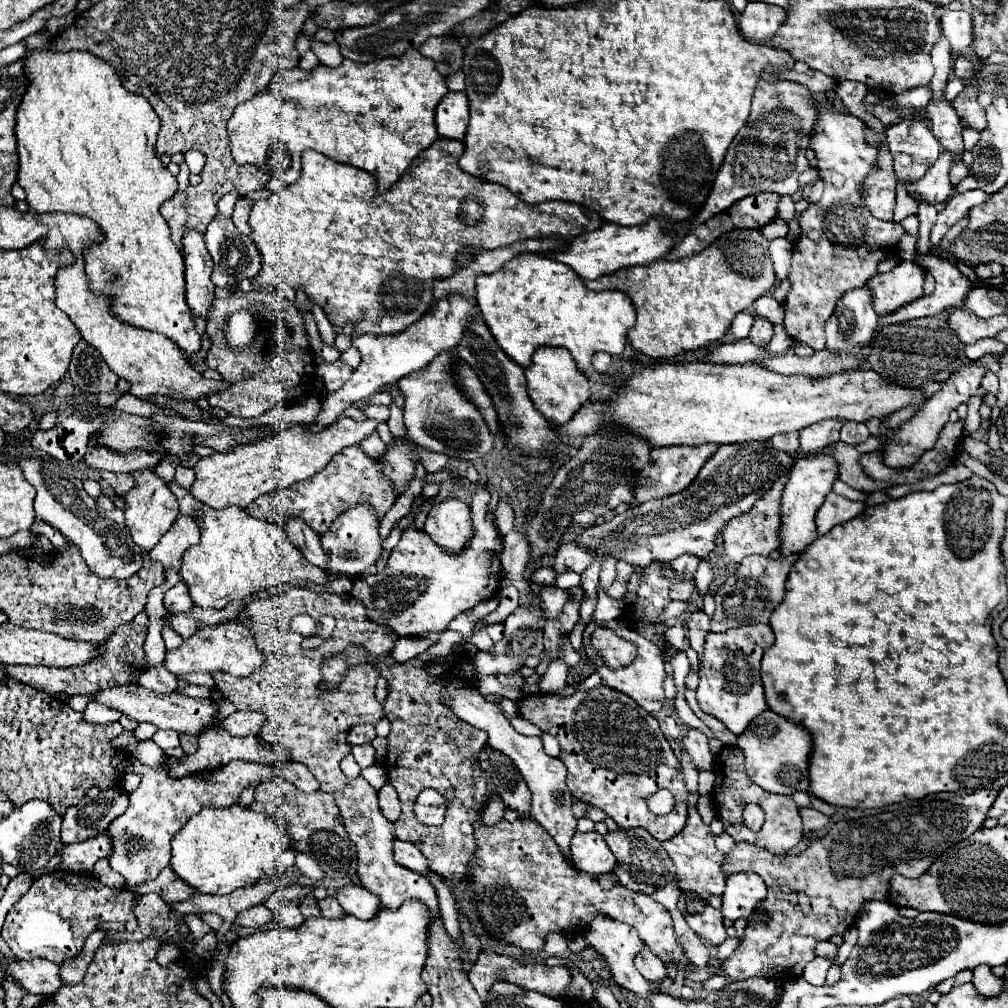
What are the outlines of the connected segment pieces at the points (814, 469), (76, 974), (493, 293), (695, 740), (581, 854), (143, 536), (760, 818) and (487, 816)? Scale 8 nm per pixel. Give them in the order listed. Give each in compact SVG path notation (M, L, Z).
M828 455L800 457L800 461L796 463L796 467L790 473L790 481L784 489L782 505L780 505L780 515L782 515L780 545L778 545L780 559L798 557L800 551L804 553L808 549L808 545L818 537L814 517L816 517L816 511L820 509L824 497L830 493L836 477L838 477L838 465L832 457L828 457Z
M94 931L94 933L86 939L82 951L80 951L78 955L66 959L66 961L60 965L60 979L62 979L64 983L80 983L80 981L84 979L84 973L86 973L92 957L94 957L94 953L96 953L96 949L102 945L106 934L106 931Z
M524 253L520 257L514 257L508 261L502 271L490 273L490 275L478 275L476 277L476 303L480 307L480 313L490 327L494 339L498 345L508 353L514 361L518 361L522 367L528 367L532 353L536 347L542 345L552 345L552 347L566 347L576 365L584 371L584 375L590 377L590 381L604 381L604 375L592 373L590 367L590 357L596 351L606 351L610 355L620 355L628 343L626 335L628 329L632 329L636 321L636 311L632 305L632 299L622 293L622 291L606 291L606 293L596 293L590 291L582 277L574 273L568 265L546 257L538 253Z
M688 729L682 739L682 745L698 771L712 771L714 755L708 749L708 737L704 733L700 733L698 729Z
M596 831L576 833L570 845L570 853L576 869L590 873L594 877L610 873L616 865L614 853L608 849L604 837Z
M144 469L144 471L136 471L136 487L124 495L124 501L126 501L126 527L130 529L132 533L132 539L136 541L136 545L140 545L142 549L150 551L158 539L172 527L172 523L176 521L180 509L178 509L178 501L176 497L170 493L168 485L154 477L150 473L150 469Z
M750 803L743 810L743 820L749 829L758 832L764 823L764 812L757 804Z
M490 797L488 801L488 807L484 809L484 825L496 825L502 821L502 815L504 815L504 803L500 801L500 797Z

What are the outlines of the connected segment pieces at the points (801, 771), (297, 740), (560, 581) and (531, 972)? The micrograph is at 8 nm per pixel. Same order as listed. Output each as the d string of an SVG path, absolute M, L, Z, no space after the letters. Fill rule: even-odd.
M770 709L762 711L738 737L738 747L746 757L746 773L764 791L788 795L790 791L810 791L808 763L812 755L812 735L796 721L790 721Z
M292 587L288 589L288 593L248 603L244 613L248 615L248 621L238 617L236 623L250 629L256 647L266 657L264 665L258 671L250 673L248 677L236 677L226 671L212 673L212 679L216 683L214 687L222 693L224 699L234 703L236 709L264 713L266 721L260 729L260 739L264 739L270 745L282 745L284 749L288 749L292 761L304 763L312 771L312 775L320 783L320 791L330 793L336 799L348 837L356 845L360 883L370 893L378 895L382 905L388 905L390 909L398 909L408 899L420 899L428 907L432 907L432 913L436 913L438 917L436 891L430 885L430 881L394 861L392 853L392 843L396 839L394 827L378 807L376 789L366 779L362 777L348 779L340 771L342 757L350 753L350 743L346 741L350 729L358 723L374 725L384 717L384 707L374 695L376 679L380 675L376 673L376 669L370 667L364 669L364 665L360 665L348 671L346 679L342 681L342 689L336 689L326 695L318 695L314 689L318 681L322 681L320 661L328 657L328 653L342 651L348 643L364 643L372 653L386 655L392 651L394 643L398 641L398 635L390 627L374 623L368 617L366 607L348 593L344 595L316 593L310 589ZM298 613L314 615L316 620L320 620L324 615L330 615L336 621L336 629L322 645L304 651L301 646L303 636L290 629L290 621Z
M568 571L568 573L562 573L558 579L556 579L556 585L560 585L562 589L572 589L572 587L580 587L580 575L574 573L574 571Z
M482 949L480 951L480 957L478 957L478 963L470 969L468 973L468 979L470 983L474 985L476 993L480 995L482 1003L488 1007L490 1005L490 989L496 981L506 981L506 983L514 983L526 991L538 991L538 993L544 993L548 997L562 997L564 991L568 989L570 981L572 981L572 975L566 967L544 967L540 963L522 963L518 961L516 957L510 957L510 955L500 955L492 949Z

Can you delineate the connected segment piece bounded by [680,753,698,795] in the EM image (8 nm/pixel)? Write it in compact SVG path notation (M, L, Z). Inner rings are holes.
M682 753L682 769L684 769L684 779L686 779L686 787L688 787L688 793L690 795L696 795L698 793L698 773L696 769L692 769L692 763L688 761L688 755Z

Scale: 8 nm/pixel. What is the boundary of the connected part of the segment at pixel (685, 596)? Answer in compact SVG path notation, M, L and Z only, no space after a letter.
M684 581L684 585L672 585L670 593L672 593L672 599L690 601L692 593L694 593L694 581Z

